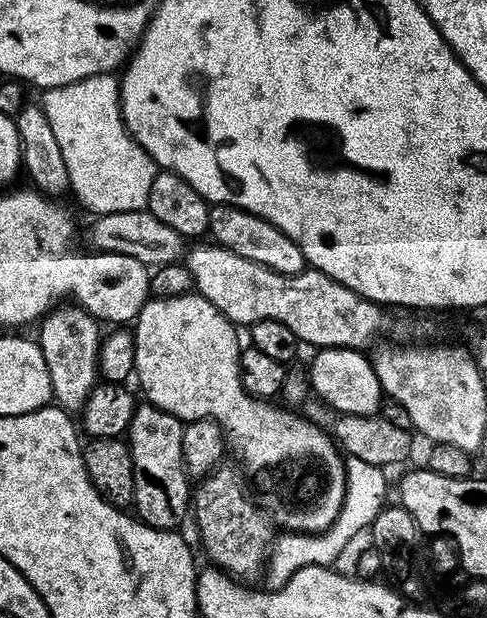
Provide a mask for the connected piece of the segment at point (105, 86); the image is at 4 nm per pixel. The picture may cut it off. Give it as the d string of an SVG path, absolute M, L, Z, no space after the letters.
M111 74L90 76L60 88L48 88L42 96L41 107L61 148L73 195L95 216L125 210L144 211L149 202L149 186L153 186L157 165L127 131L127 125L123 122L123 110L119 106L119 80Z

